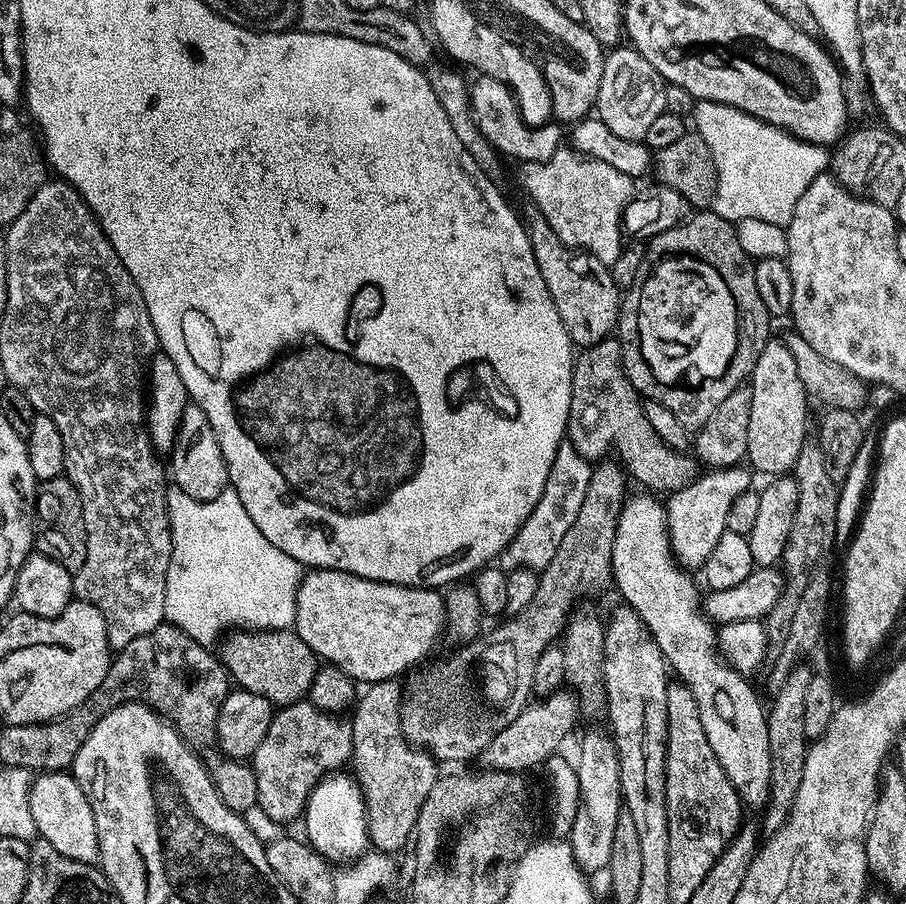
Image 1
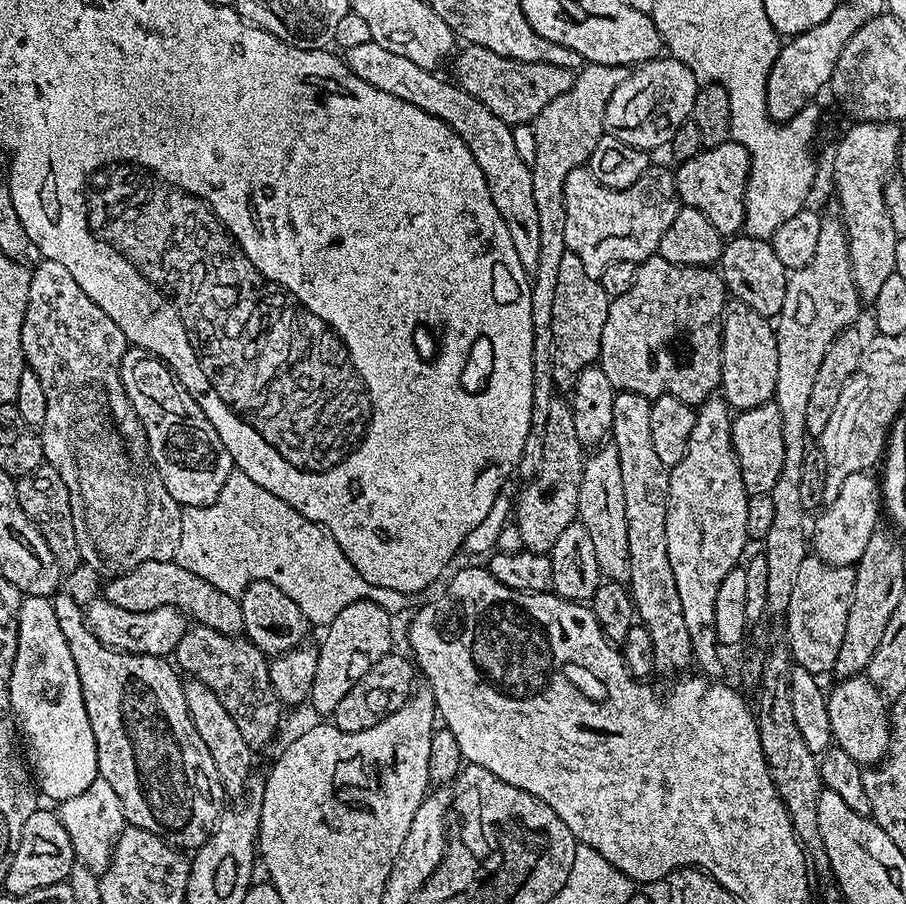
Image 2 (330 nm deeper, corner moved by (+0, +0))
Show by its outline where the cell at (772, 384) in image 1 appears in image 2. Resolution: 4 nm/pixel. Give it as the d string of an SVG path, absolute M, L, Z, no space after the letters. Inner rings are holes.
M735 298L725 303L723 322L719 391L727 400L729 409L757 408L769 403L775 397L778 386L778 346L775 327L770 323L769 317L760 316L758 310L750 310L746 302Z

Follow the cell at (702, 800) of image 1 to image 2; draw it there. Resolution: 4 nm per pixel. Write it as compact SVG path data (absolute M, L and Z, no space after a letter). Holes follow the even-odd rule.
M617 391L610 440L618 450L618 466L622 466L622 498L626 498L626 538L630 538L630 578L627 587L632 593L639 623L650 630L656 672L675 677L685 671L683 668L687 664L693 663L693 658L690 630L686 630L686 618L682 618L682 601L678 599L678 586L674 586L670 554L666 554L670 470L654 451L654 441L650 435L651 409L652 400L649 397Z

